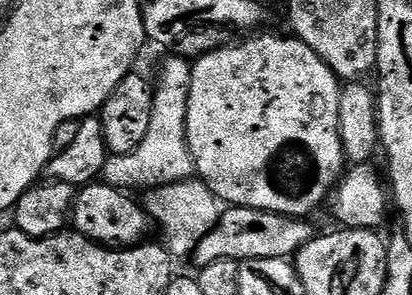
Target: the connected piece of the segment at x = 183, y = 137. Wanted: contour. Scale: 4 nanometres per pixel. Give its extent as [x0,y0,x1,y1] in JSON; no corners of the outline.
[104,55,194,190]

